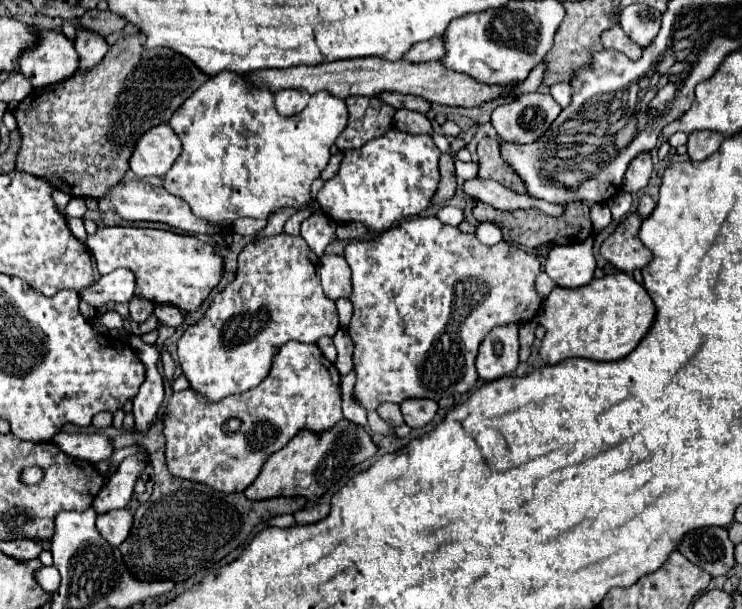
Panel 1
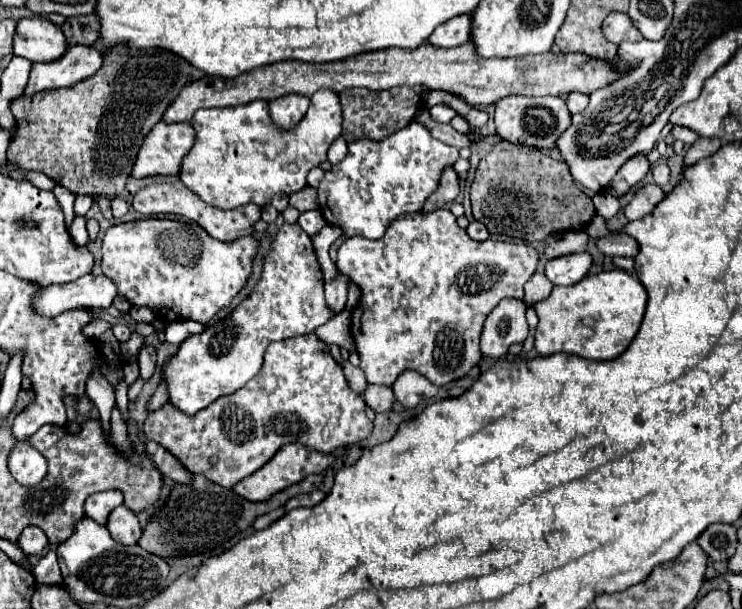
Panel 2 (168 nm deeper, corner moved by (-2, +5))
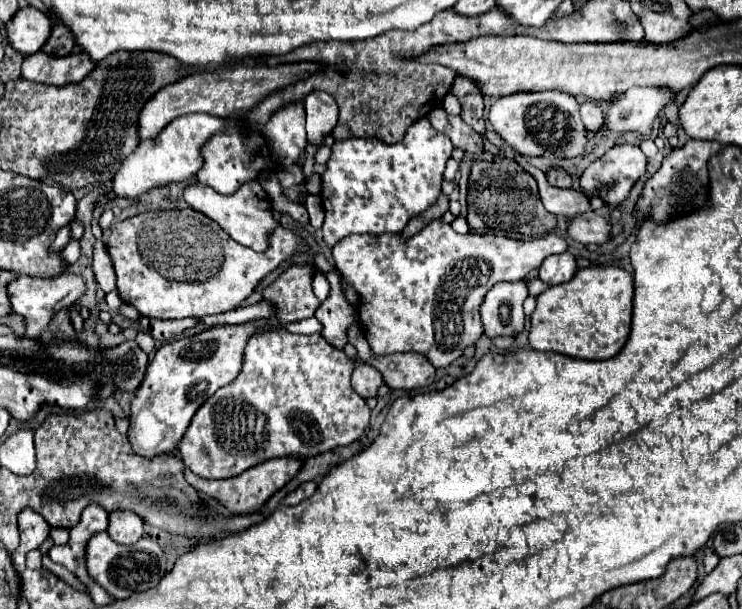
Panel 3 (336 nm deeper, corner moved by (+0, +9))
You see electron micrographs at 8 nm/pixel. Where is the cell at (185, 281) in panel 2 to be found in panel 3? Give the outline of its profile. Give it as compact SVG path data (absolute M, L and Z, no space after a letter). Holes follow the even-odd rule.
M187 207L179 211L147 211L113 225L107 241L107 251L111 255L117 273L117 291L125 303L137 307L137 311L143 313L145 317L183 319L183 317L203 317L203 315L235 309L243 299L251 295L251 291L267 273L277 269L277 265L283 259L287 259L295 249L301 249L297 237L285 227L273 229L269 233L267 243L269 247L263 253L243 247L237 241L233 241L229 235L225 235L225 231L221 231L211 219ZM141 231L143 231L143 245L147 239L147 247L143 249L139 241Z

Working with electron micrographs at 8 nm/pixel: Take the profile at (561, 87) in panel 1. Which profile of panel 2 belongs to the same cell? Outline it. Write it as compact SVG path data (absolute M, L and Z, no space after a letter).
M573 93L573 95L567 97L567 105L569 105L569 111L571 111L573 115L579 113L579 111L585 111L587 103L589 103L589 97L583 95L583 93Z

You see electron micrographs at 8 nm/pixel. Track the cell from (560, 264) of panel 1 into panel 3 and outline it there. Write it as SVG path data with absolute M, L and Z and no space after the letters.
M571 253L549 255L543 261L543 265L539 267L539 279L549 285L559 285L559 283L571 281L575 271L577 271L575 255L571 255Z

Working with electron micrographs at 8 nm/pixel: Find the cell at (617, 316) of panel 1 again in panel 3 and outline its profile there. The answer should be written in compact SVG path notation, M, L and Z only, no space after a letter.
M621 267L579 269L571 281L553 285L537 297L529 345L537 351L555 351L577 359L609 359L629 337L633 293L633 277Z

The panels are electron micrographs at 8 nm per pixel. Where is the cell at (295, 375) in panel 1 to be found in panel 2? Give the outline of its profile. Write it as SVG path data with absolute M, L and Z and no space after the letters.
M315 333L271 343L265 351L259 375L247 381L239 391L219 397L197 415L189 417L179 409L175 411L171 403L165 403L159 411L147 415L143 427L147 439L157 441L171 451L191 473L205 475L209 481L227 489L261 469L287 443L301 443L315 451L331 453L339 447L349 447L363 441L371 429L373 421L369 421L365 415L363 399L349 389L341 365L331 357L329 347L319 341Z

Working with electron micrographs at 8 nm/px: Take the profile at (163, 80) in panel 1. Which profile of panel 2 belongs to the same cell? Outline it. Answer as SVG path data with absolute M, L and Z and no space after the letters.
M125 43L111 49L103 67L89 79L61 89L47 89L35 95L21 95L11 101L17 131L9 141L7 159L23 171L41 171L57 185L63 185L75 195L121 195L125 181L131 175L137 151L145 135L161 121L165 109L177 93L191 81L205 77L203 71L191 67L179 55L165 49L131 49Z

